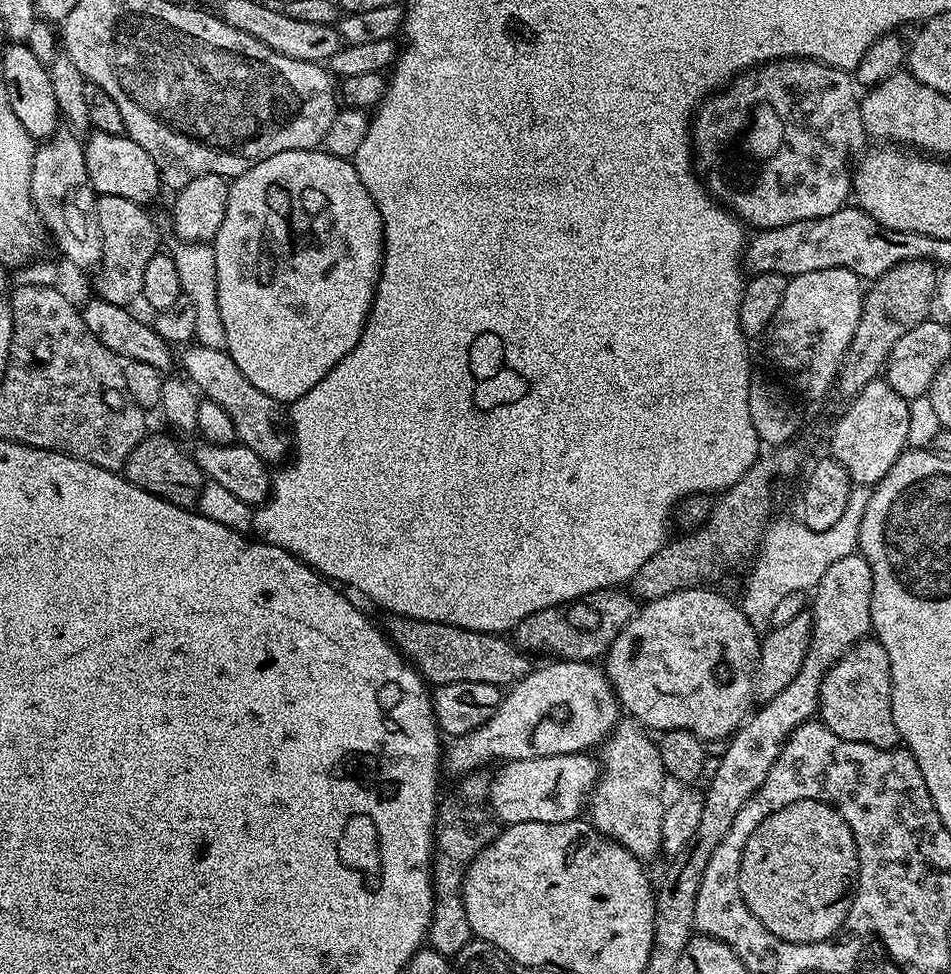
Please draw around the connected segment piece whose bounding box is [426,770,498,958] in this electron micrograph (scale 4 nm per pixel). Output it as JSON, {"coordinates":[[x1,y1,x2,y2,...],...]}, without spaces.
{"coordinates":[[487,771,470,772,459,781,456,792,441,799,436,806,436,831,432,842,432,895,436,897,432,907,432,921,428,927,427,943,434,951,449,958,456,956,462,946,466,946,473,940,470,930,470,922,466,918,466,906,462,902,462,886,464,875,470,866,470,862,490,842,494,842,498,831,498,821,492,814,492,809,487,807,488,786,490,776]]}

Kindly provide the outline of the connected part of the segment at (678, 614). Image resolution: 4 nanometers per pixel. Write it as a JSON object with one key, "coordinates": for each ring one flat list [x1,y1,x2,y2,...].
{"coordinates":[[701,586,698,588,679,588,674,594,666,594,657,600,649,600,637,611,634,618,630,618,630,622,618,634,618,638,614,638,614,642,608,648,608,655,603,657,602,667,608,680,612,684,612,688,616,691,616,698,620,701,620,707,625,713,628,712,633,721,637,725,643,726,645,729,653,730,657,728,657,733,676,732,678,730,691,729,692,733,698,737,700,741,709,742,709,740,727,741,732,733,744,723,749,715,750,709,753,707,754,701,754,685,756,682,756,664,760,661,760,642,761,637,756,633,754,628,750,626,750,622,746,618,743,607,739,603,736,604,732,600,727,600,720,592,711,592,711,587]]}

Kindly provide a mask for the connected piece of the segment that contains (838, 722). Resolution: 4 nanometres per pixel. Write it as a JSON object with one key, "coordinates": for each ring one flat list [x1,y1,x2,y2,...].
{"coordinates":[[861,640,824,675,818,720,838,734,838,738,846,738,850,742,866,742,879,748,894,748,901,743,892,713,890,658,879,640]]}

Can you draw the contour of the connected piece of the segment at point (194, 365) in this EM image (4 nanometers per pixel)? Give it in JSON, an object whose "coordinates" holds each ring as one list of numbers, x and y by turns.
{"coordinates":[[193,343,185,347,183,352,184,357,178,360,178,364,184,367,183,375,203,399,218,402,218,406,230,414,237,441,254,450,254,454,258,454,258,458,269,465,279,465,289,455,292,447,290,420,285,405,270,398,270,394,262,394,262,390,258,390,258,386,254,386,254,382,250,382,242,370,238,370,238,362,230,358,227,350,210,350,210,346]]}

